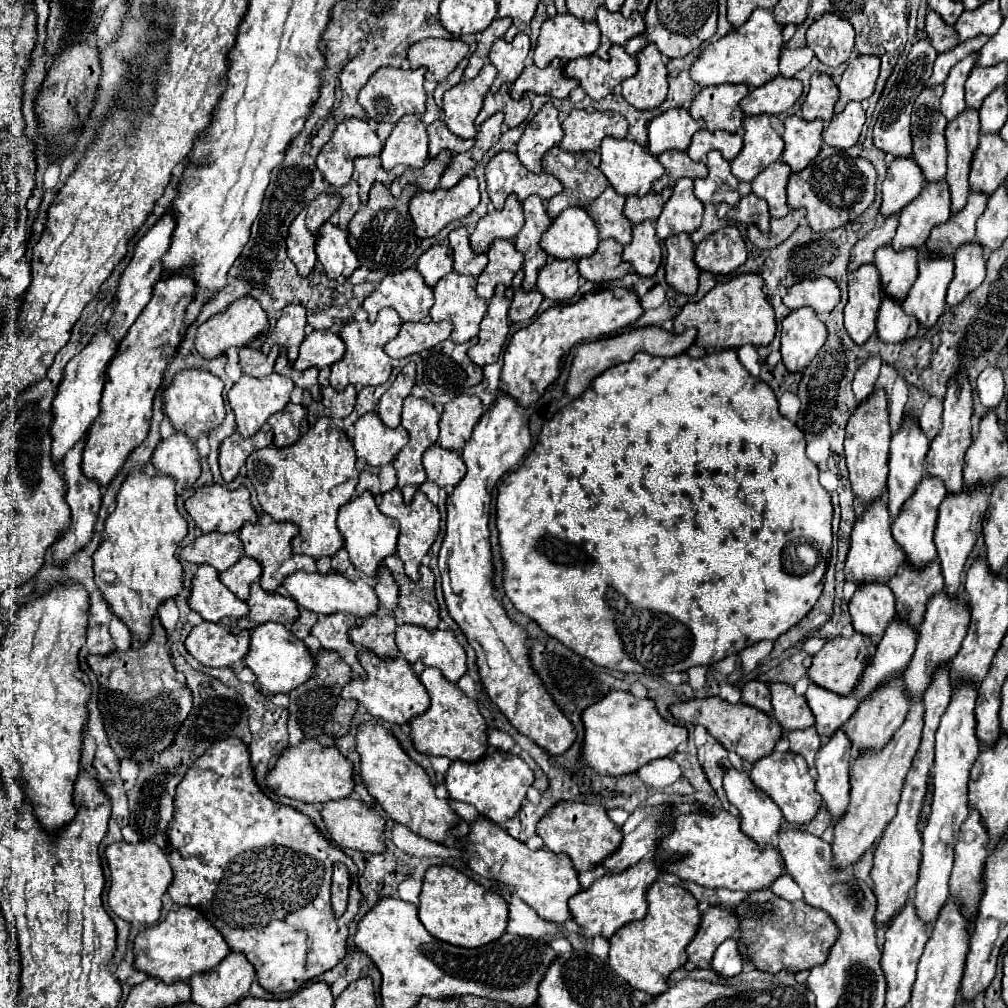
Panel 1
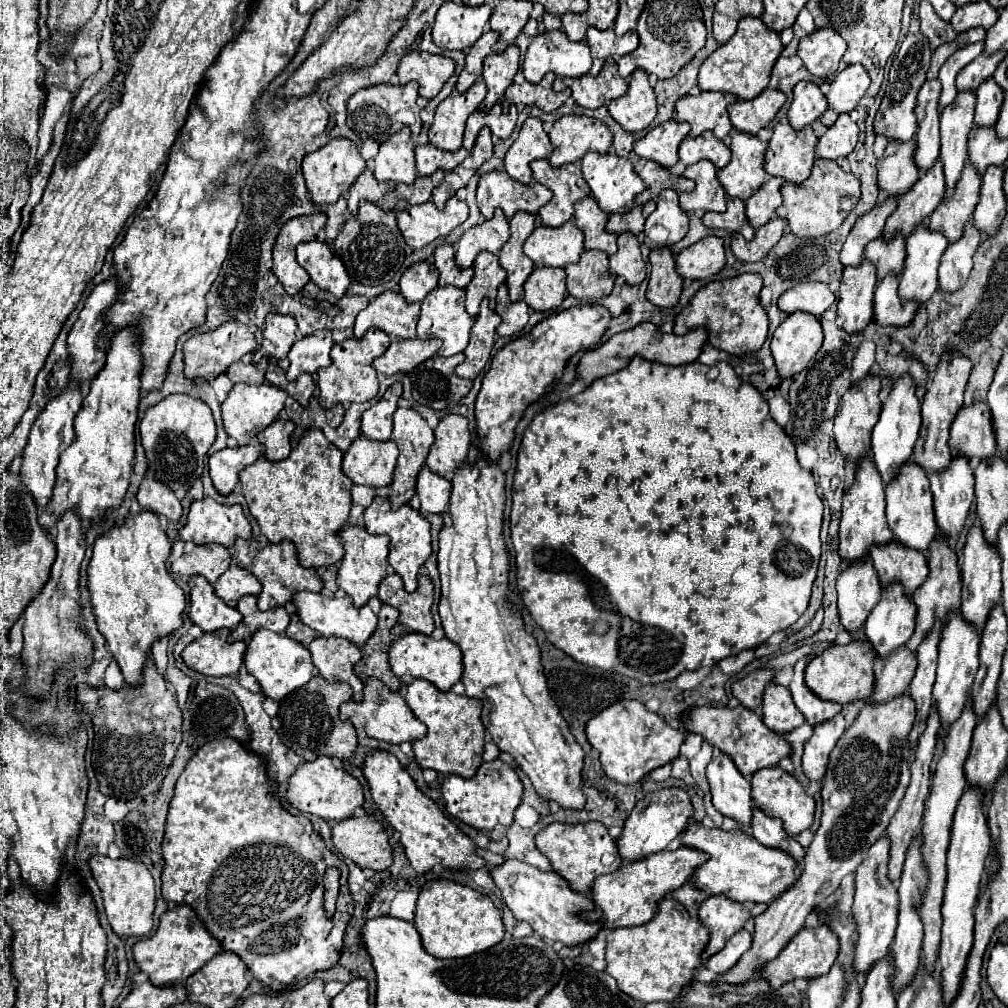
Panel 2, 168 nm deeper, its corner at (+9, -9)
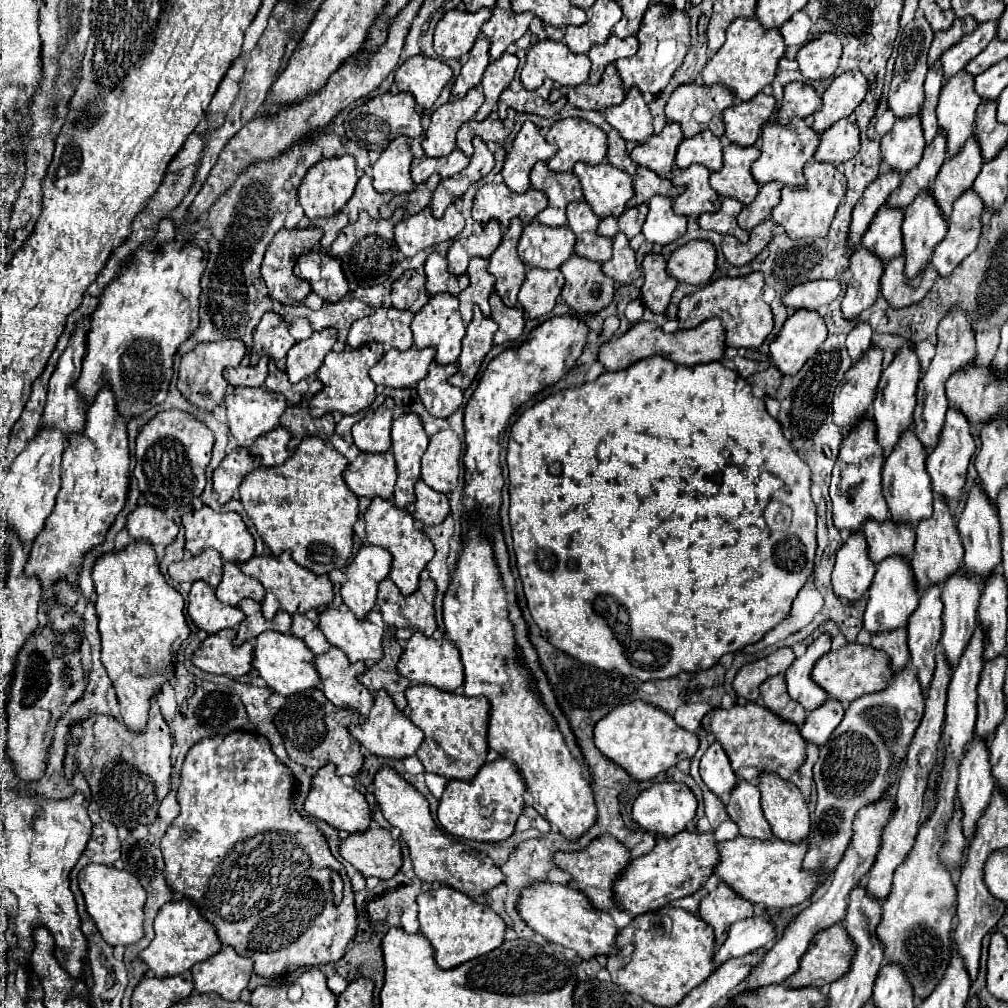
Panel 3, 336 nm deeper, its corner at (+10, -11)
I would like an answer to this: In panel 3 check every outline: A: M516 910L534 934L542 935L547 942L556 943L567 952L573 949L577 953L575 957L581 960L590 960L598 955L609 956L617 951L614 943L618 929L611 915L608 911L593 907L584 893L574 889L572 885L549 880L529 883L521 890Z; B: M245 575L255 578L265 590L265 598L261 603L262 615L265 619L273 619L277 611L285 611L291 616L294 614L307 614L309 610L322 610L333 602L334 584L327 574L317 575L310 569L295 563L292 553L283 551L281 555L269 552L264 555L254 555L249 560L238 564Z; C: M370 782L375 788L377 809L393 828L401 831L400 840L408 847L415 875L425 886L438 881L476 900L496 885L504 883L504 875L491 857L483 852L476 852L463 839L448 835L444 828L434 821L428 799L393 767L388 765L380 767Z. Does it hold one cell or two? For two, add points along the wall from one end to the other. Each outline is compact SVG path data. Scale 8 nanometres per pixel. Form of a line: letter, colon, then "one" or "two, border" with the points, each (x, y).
A: one
B: one
C: one

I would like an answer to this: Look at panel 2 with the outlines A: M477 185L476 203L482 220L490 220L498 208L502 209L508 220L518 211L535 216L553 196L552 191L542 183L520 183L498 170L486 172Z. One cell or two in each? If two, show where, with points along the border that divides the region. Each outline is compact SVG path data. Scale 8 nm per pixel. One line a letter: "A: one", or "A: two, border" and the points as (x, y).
A: one

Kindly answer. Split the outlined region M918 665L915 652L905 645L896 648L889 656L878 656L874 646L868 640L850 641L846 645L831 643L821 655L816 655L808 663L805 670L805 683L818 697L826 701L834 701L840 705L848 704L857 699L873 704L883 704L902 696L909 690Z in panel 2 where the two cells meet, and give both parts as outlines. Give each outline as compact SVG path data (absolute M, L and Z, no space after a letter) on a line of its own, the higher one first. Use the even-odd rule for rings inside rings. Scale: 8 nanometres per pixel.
M868 640L850 641L846 645L831 643L821 655L816 655L808 663L805 670L805 683L818 697L826 701L834 701L840 705L857 699L867 701L875 686L873 663L878 656L874 646Z
M905 645L896 648L889 656L877 656L873 663L875 686L867 698L868 703L883 704L893 697L902 696L909 690L917 665L915 652Z

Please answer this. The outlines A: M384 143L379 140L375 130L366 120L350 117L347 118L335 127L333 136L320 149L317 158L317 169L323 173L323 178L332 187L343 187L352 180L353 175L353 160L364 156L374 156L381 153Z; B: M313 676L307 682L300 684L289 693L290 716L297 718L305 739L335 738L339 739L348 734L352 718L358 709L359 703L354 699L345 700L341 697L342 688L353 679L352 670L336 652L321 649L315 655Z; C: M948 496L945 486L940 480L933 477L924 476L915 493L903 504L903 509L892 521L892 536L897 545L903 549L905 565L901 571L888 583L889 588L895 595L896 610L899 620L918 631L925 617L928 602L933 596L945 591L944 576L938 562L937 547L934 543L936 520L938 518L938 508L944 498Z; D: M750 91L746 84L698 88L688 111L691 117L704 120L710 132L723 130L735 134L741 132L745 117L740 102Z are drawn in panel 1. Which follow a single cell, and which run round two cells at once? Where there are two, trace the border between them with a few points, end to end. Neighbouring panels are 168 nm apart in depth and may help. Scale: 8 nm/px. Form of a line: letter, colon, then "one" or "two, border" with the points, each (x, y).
A: one
B: one
C: two, border (937, 560), (931, 561), (923, 569), (919, 570), (905, 564)
D: one

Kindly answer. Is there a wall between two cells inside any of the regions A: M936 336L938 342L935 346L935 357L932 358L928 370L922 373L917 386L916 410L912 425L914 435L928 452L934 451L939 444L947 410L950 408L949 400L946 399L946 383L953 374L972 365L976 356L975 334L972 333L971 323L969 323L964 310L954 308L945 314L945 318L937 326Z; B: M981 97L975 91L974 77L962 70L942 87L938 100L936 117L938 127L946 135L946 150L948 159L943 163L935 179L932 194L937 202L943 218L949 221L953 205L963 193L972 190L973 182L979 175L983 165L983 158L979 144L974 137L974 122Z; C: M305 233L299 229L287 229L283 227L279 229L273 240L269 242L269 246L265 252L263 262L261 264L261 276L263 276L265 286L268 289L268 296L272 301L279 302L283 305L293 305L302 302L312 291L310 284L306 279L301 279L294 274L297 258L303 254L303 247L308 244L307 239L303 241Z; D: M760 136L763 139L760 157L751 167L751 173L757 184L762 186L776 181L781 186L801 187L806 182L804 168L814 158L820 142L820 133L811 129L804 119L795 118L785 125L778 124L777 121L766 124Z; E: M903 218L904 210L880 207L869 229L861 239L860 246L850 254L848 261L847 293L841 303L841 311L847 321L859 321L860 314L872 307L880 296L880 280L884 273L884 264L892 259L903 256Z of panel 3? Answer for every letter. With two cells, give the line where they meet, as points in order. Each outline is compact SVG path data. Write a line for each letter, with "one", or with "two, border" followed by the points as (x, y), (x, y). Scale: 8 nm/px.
A: one
B: two, border (973, 136), (954, 157), (948, 158)
C: one
D: one
E: two, border (860, 246), (862, 245), (875, 254), (884, 263)

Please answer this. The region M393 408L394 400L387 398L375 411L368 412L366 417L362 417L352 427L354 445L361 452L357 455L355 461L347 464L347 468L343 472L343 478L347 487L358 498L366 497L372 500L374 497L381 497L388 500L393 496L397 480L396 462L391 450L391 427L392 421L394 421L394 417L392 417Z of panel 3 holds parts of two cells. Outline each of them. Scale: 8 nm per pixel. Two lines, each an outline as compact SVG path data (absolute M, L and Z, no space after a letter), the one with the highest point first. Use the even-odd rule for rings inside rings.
M387 398L375 411L368 412L352 427L354 445L360 451L379 453L392 448L391 427L394 400Z
M392 450L368 453L361 451L355 461L347 464L343 472L347 487L358 498L389 499L393 496L397 480L396 462Z

